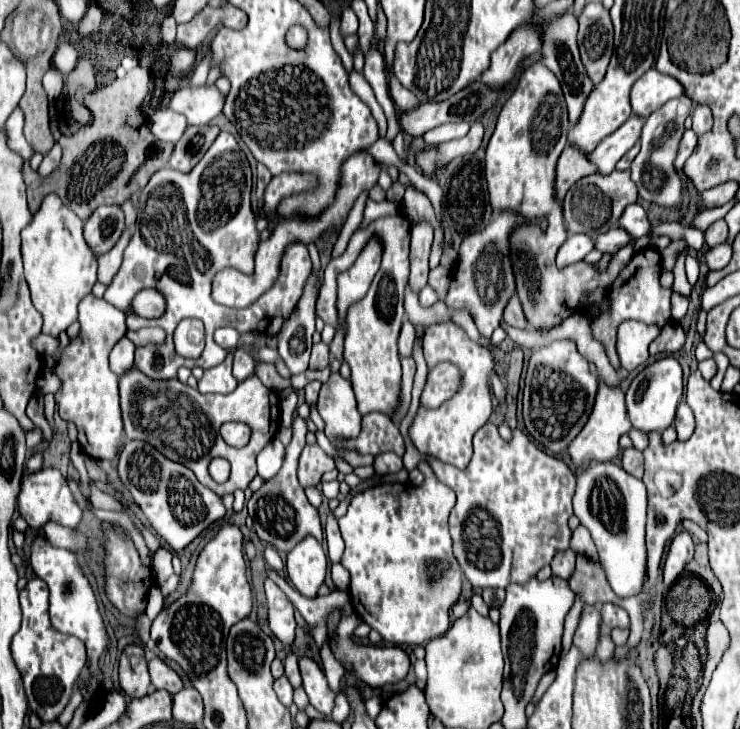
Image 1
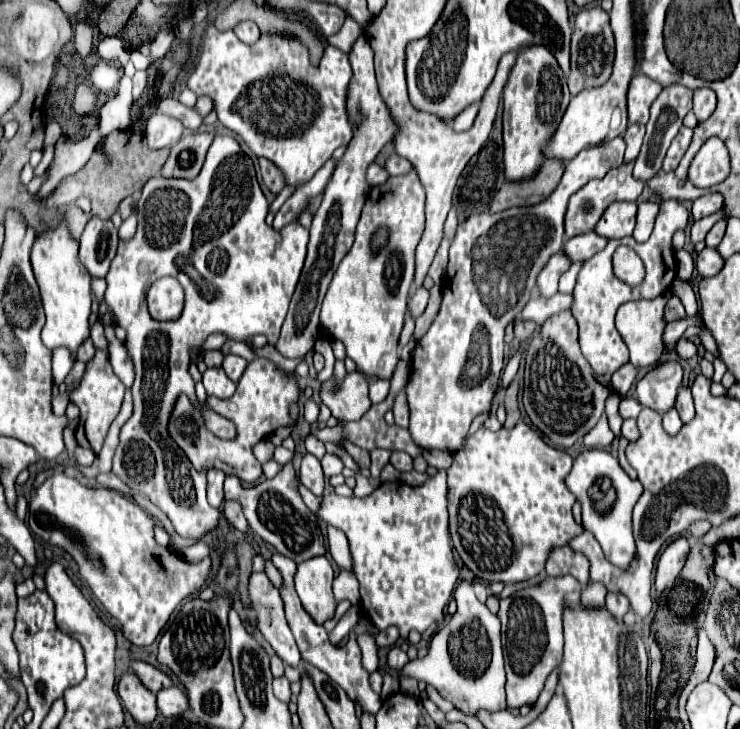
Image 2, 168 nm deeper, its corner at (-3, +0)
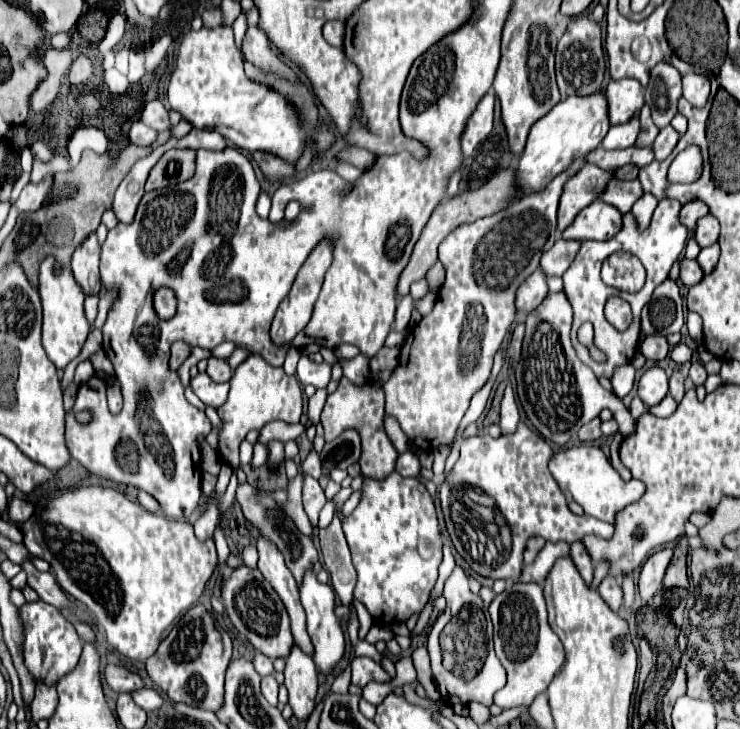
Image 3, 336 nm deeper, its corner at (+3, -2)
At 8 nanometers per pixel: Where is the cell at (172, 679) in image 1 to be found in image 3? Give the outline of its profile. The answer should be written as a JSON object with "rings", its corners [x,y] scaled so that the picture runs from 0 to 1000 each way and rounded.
{"rings":[[[145,912],[142,931],[145,931],[147,942],[158,951],[166,951],[166,948],[177,951],[177,948],[185,948],[185,945],[196,942],[193,931],[185,923],[177,923],[164,912]]]}

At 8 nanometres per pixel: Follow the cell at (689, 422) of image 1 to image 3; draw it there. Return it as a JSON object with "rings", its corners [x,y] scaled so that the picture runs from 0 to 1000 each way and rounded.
{"rings":[[[909,512],[907,520],[904,520],[904,542],[907,542],[915,553],[923,547],[923,539],[926,539],[923,523],[926,523],[926,517],[923,517],[920,512]]]}

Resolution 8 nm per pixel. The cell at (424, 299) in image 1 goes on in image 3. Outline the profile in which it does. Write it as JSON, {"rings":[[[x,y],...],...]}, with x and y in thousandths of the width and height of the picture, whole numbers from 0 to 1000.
{"rings":[[[555,405],[542,407],[542,410],[539,410],[539,418],[536,418],[536,432],[534,432],[534,451],[536,451],[536,454],[545,454],[545,451],[553,446],[555,424],[558,424],[558,410],[555,410]]]}

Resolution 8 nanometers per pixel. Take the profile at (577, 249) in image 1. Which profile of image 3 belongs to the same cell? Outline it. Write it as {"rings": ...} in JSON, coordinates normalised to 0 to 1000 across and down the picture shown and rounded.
{"rings":[[[723,372],[720,377],[715,377],[715,383],[709,383],[709,388],[701,394],[699,399],[699,427],[704,429],[715,429],[720,427],[742,402],[739,394],[739,380],[734,372]]]}

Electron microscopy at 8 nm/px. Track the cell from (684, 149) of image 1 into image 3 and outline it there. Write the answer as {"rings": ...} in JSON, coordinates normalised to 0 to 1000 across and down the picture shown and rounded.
{"rings":[[[901,171],[899,177],[893,177],[891,185],[888,185],[888,191],[885,191],[885,196],[882,196],[885,218],[888,221],[899,221],[907,213],[907,207],[912,204],[915,193],[918,193],[918,182],[907,171]]]}

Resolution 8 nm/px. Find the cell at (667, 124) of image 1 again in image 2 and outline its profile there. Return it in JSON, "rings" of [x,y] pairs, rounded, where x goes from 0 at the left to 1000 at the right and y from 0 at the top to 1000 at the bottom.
{"rings":[[[901,117],[901,119],[896,119],[896,125],[885,136],[885,141],[880,144],[880,163],[874,169],[874,185],[872,185],[866,210],[864,210],[861,221],[858,221],[858,232],[855,232],[855,240],[861,246],[874,248],[893,232],[893,224],[899,218],[899,210],[901,210],[907,193],[912,191],[912,185],[918,182],[918,177],[923,171],[920,169],[923,160],[934,152],[934,133],[936,133],[934,122],[928,122],[923,117]]]}

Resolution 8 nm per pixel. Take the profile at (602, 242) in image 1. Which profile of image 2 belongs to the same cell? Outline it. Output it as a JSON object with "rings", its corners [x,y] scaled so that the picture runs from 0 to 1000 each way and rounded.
{"rings":[[[788,320],[782,325],[766,328],[758,344],[764,347],[764,353],[769,353],[772,361],[780,361],[780,358],[799,355],[818,336],[820,336],[820,328],[818,325],[812,325],[807,320]]]}

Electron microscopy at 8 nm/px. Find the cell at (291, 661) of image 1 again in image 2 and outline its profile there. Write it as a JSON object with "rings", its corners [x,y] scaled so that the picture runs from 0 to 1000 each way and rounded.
{"rings":[[[339,786],[334,811],[339,833],[347,838],[347,863],[388,912],[401,915],[407,898],[399,874],[388,857],[377,808],[361,794],[358,786]]]}

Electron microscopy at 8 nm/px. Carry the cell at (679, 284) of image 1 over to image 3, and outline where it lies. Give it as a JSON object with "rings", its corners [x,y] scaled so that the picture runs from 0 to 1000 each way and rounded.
{"rings":[[[931,429],[928,432],[928,449],[931,449],[931,460],[936,465],[947,462],[947,435],[942,429]]]}

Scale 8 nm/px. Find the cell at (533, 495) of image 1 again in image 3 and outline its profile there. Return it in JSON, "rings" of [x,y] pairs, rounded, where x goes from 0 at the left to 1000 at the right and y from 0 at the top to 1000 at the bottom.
{"rings":[[[709,580],[699,583],[696,594],[664,599],[642,597],[623,605],[623,624],[604,657],[593,671],[596,698],[604,717],[607,737],[618,759],[631,770],[631,775],[650,791],[661,794],[691,794],[701,797],[707,783],[707,756],[718,737],[731,734],[736,742],[782,742],[785,734],[801,731],[815,739],[828,737],[828,723],[818,715],[807,715],[796,706],[777,706],[766,695],[766,684],[753,668],[750,657],[742,652],[742,632],[747,630],[747,616],[742,608],[720,594]]]}

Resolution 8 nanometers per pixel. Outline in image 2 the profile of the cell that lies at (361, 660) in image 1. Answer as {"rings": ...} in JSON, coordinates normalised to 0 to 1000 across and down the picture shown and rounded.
{"rings":[[[531,888],[528,893],[526,893],[526,915],[528,918],[545,918],[547,912],[553,909],[553,901],[550,901],[550,896],[542,890],[542,888]]]}

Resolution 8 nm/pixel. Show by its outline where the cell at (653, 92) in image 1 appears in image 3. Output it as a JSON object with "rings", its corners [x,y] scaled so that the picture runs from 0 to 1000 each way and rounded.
{"rings":[[[836,108],[826,111],[818,119],[820,136],[823,136],[823,163],[826,171],[847,169],[850,163],[864,160],[872,133],[869,133],[869,117],[861,108]]]}

